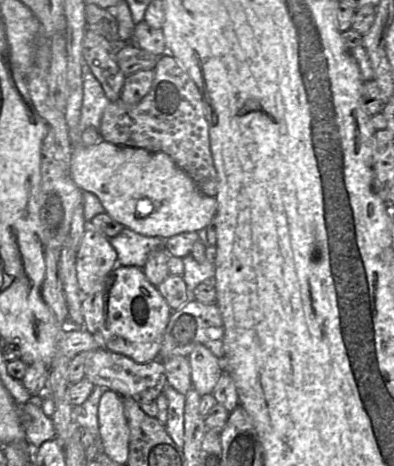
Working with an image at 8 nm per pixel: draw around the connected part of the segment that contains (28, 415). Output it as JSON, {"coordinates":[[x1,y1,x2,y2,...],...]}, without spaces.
{"coordinates":[[40,398,31,400,22,406,26,440,35,448,45,441,56,438,56,431,51,418,46,416,40,406]]}

